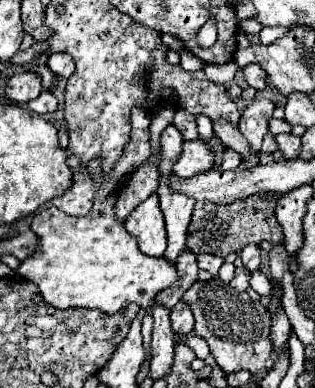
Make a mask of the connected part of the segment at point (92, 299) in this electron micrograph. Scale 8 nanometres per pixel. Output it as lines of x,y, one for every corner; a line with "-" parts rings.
134,107
130,141
126,143
118,163
114,163
110,175
104,177
106,181
98,187
90,213
84,217
68,217
56,207
44,207
30,225
38,235
40,251
16,269
18,275
36,283
44,301
56,309
82,307
116,313
130,303
142,305
146,310
141,328
146,354
150,354
152,341
151,301
178,279
178,269
172,261
166,261
166,257
151,257
138,249
136,239
124,229
124,223
116,219
114,203
130,183
132,173
148,161
152,153
150,149
150,117
144,109

